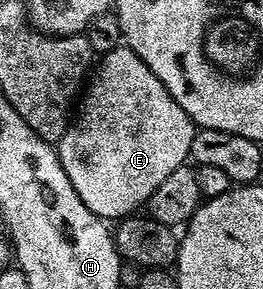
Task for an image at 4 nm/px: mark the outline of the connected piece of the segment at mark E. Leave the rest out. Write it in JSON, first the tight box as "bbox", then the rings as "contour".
{"bbox":[58,45,197,219],"contour":[[[117,45],[109,53],[103,54],[99,61],[87,82],[86,92],[83,94],[84,106],[81,107],[80,114],[78,109],[74,120],[62,135],[58,152],[62,171],[66,171],[66,179],[74,183],[78,199],[82,199],[82,203],[86,203],[86,207],[90,207],[94,215],[105,219],[123,219],[135,214],[139,205],[140,208],[147,206],[154,187],[158,187],[158,183],[162,183],[162,179],[166,179],[170,171],[189,160],[190,143],[197,126],[193,125],[186,111],[178,107],[158,75],[154,75],[154,71],[150,71],[150,67],[146,67],[146,63],[142,63],[139,55],[127,45]]]}

